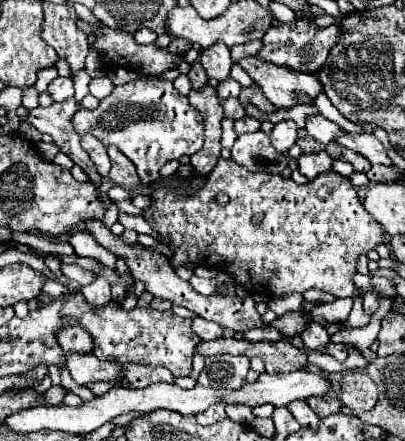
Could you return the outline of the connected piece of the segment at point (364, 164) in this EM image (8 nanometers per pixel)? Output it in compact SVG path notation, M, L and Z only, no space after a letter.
M348 152L348 162L356 168L356 172L368 172L372 166L364 156L358 156L358 152Z

